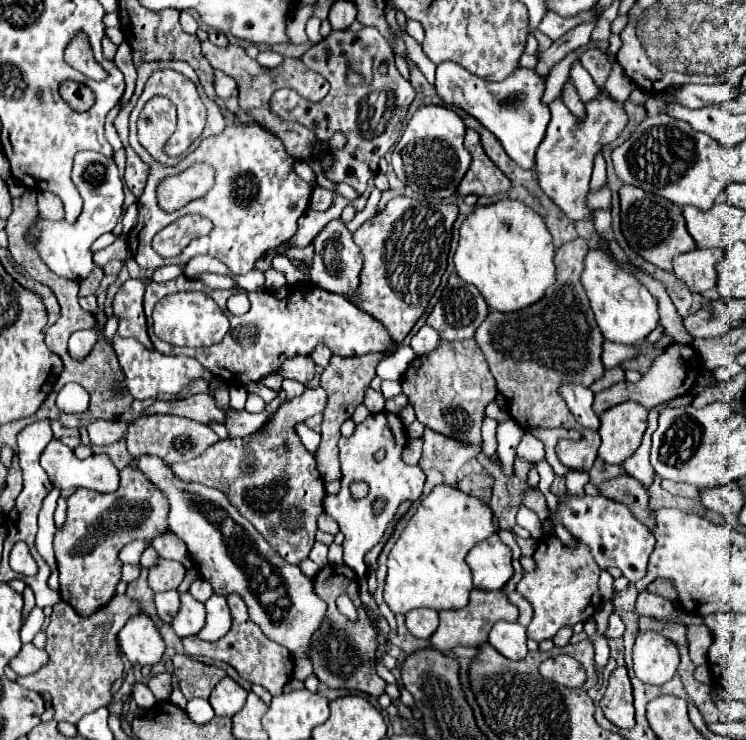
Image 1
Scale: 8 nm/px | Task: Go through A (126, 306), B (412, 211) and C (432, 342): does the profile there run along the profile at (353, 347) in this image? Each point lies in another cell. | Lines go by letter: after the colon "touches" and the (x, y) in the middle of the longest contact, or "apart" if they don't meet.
A: touches (150, 338)
B: touches (376, 319)
C: apart

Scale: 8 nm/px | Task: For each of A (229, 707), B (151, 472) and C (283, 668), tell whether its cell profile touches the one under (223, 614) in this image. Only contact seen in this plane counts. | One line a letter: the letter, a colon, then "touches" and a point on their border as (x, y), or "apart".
A: apart
B: touches (220, 594)
C: touches (227, 631)

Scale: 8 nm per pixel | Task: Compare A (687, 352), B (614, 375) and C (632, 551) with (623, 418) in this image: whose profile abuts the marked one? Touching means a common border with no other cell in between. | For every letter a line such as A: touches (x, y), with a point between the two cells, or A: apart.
A: touches (621, 403)
B: apart
C: apart

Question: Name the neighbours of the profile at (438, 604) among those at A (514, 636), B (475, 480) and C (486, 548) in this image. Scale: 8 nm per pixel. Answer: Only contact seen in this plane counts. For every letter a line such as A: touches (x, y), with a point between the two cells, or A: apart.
A: apart
B: touches (472, 495)
C: touches (468, 552)

